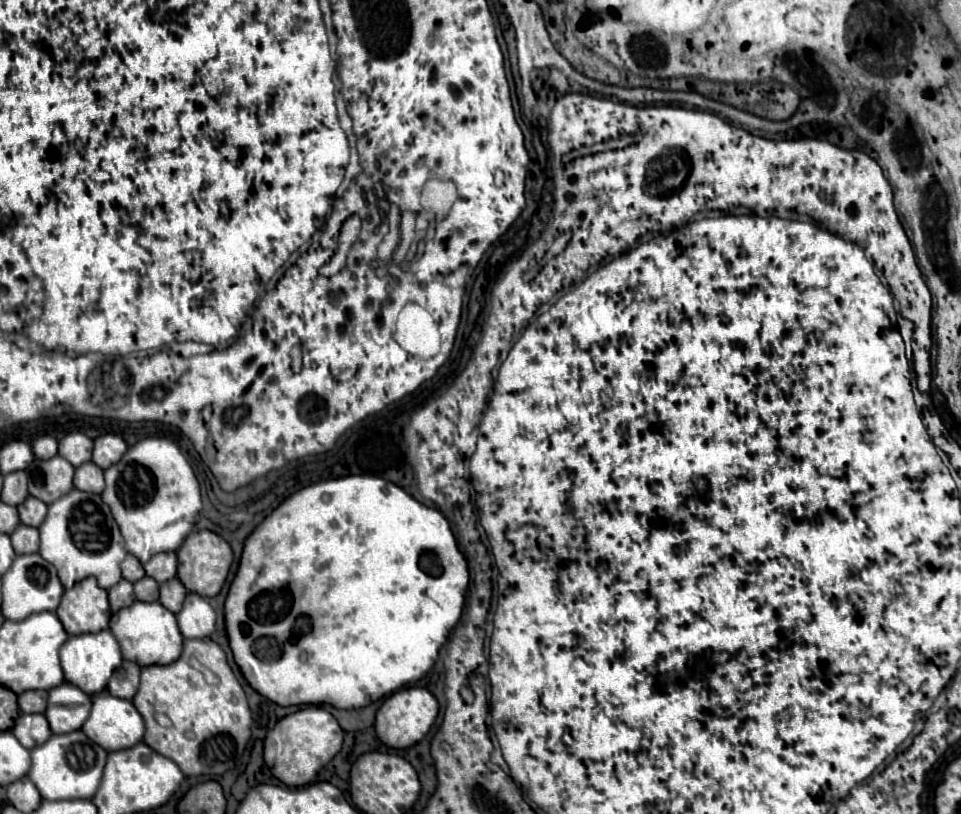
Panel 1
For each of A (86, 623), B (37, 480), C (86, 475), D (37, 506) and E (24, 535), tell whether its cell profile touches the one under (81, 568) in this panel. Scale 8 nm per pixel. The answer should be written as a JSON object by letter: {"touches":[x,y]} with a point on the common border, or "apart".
{"A":{"touches":[85,578]},"B":{"touches":[61,497]},"C":{"touches":[87,491]},"D":{"touches":[45,516]},"E":{"touches":[39,539]}}

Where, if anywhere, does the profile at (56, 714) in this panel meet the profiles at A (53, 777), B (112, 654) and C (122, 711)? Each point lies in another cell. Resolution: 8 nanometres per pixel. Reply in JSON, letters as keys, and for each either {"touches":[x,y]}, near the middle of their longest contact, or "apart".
{"A":{"touches":[66,732]},"B":{"touches":[78,687]},"C":{"touches":[88,714]}}

